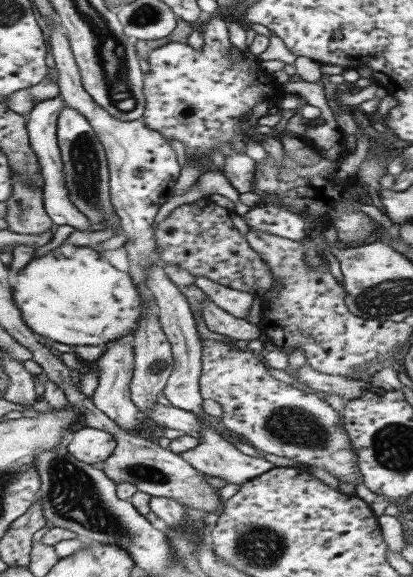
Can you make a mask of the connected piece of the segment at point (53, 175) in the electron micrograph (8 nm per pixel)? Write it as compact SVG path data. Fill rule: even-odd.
M60 96L38 100L34 102L31 110L25 115L26 131L31 150L37 157L40 173L42 174L42 205L46 215L57 226L67 225L77 232L91 232L89 226L91 223L87 221L87 217L79 212L74 204L71 204L67 196L67 189L64 185L63 165L60 159L60 150L57 146L56 139L56 120L59 111L64 107L64 102Z

